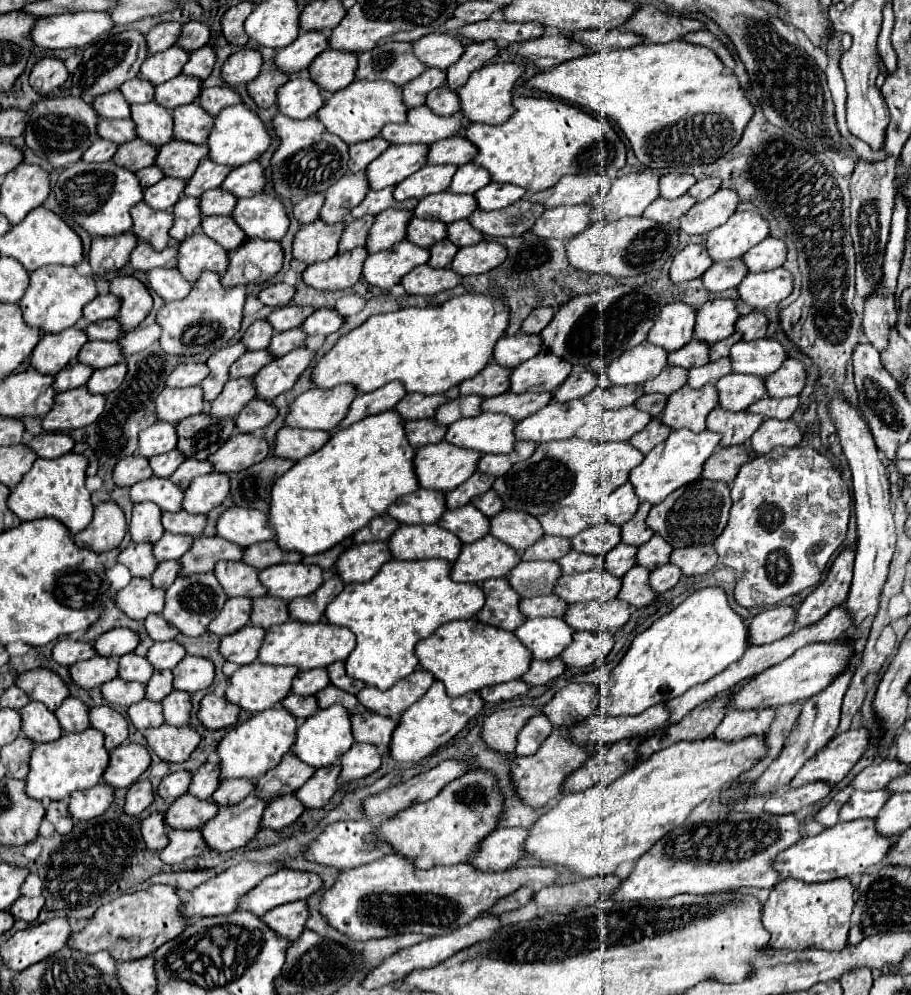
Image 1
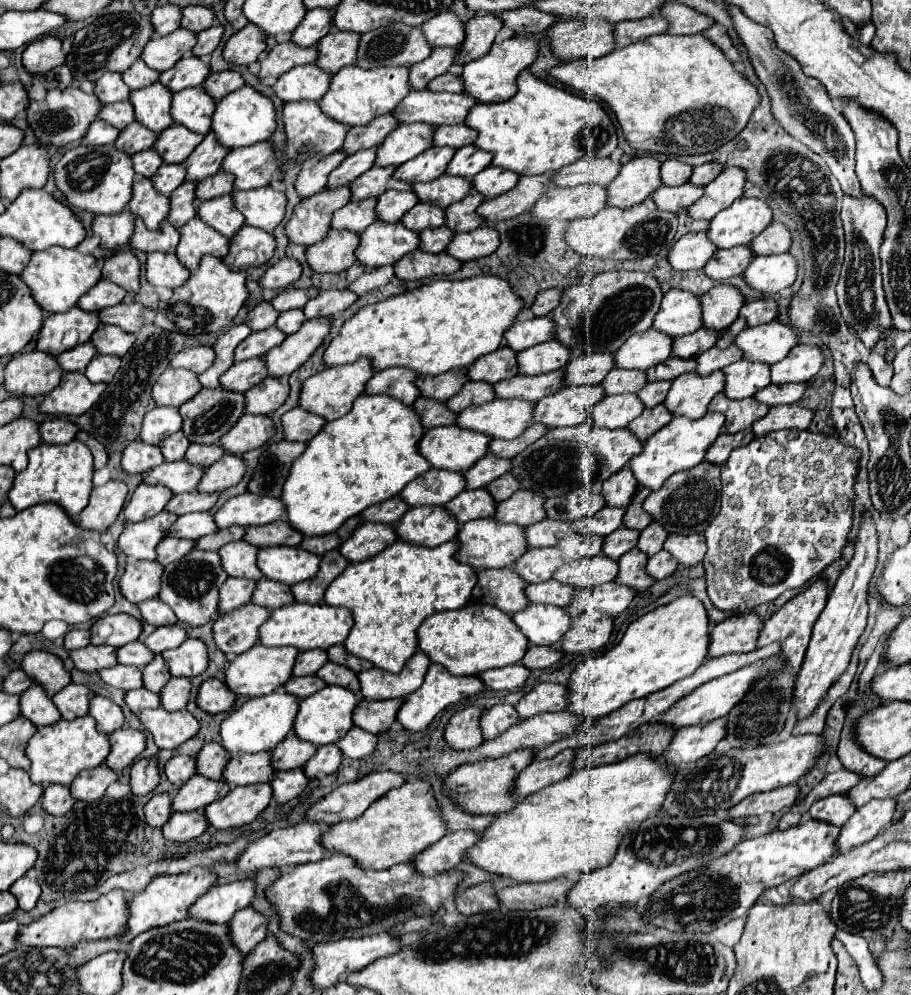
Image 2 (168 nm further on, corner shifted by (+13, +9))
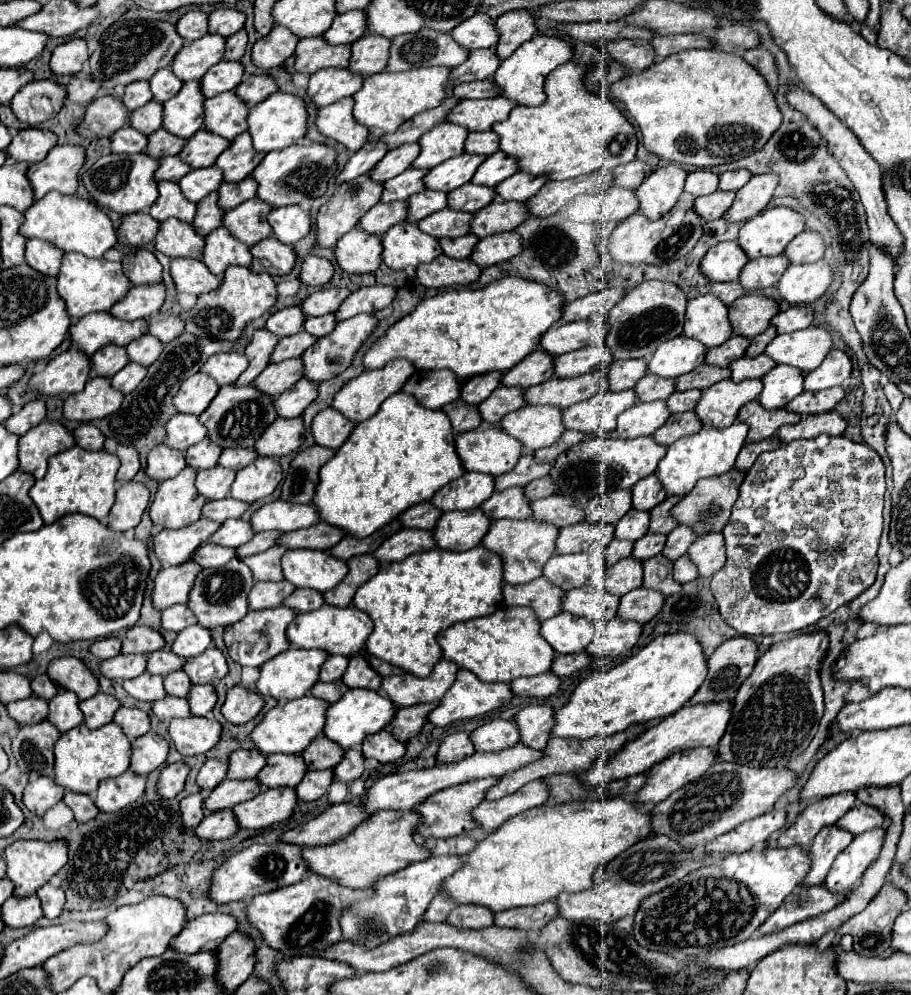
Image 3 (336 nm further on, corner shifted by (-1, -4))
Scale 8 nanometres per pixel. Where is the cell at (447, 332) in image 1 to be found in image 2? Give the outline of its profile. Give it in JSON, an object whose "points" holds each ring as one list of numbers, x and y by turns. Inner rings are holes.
{"points":[[500,276,434,280,406,294,390,296,362,308,330,342,324,362,326,366,338,366,368,356,376,370,406,366,416,374,430,376,466,368,480,356,500,348,506,330,516,322,522,308,522,298]]}

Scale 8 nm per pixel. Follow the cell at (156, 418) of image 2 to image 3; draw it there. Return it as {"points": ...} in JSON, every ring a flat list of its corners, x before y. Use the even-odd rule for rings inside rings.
{"points":[[178,413,166,425,166,445,178,451,186,451,194,443,200,443,204,437,204,425,194,415]]}

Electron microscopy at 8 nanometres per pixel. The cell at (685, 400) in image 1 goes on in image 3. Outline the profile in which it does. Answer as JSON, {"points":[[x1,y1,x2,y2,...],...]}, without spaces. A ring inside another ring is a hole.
{"points":[[730,379,718,381,702,391,696,405,696,415,704,427,724,429,736,421,738,409,754,401,760,393,760,379,748,379,742,383,732,383]]}

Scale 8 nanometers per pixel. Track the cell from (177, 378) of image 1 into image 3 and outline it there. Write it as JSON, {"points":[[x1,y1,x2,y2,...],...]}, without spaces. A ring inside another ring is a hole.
{"points":[[218,353,218,355,212,355,202,365,200,371,210,375,218,383,218,387,224,387,224,385,232,385,246,367,248,367,248,361,242,353]]}

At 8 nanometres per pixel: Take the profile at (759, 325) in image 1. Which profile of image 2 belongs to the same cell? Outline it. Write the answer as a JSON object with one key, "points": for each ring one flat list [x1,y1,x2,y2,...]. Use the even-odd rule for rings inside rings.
{"points":[[760,298,760,300,744,304,744,308,740,310,740,316,744,316,748,320,748,326,758,326,758,324,776,320,778,304,770,298]]}

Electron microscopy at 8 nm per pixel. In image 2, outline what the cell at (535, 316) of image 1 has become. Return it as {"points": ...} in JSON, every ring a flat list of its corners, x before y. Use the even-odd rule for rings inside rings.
{"points":[[550,288,550,290,540,292,536,296,536,302,530,306,530,312,534,316,548,316,558,306,558,302,562,300,562,294,564,294,562,288]]}

